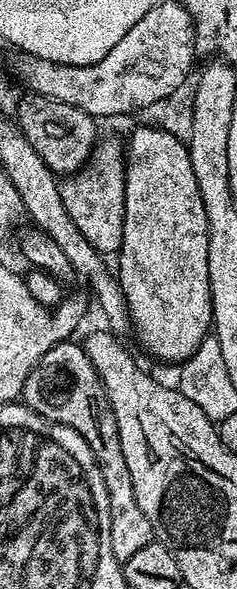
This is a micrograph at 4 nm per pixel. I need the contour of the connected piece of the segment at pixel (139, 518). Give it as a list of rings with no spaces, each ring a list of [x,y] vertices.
[[[64,340],[40,358],[24,383],[21,400],[44,419],[72,427],[86,440],[88,447],[92,447],[100,475],[104,475],[104,487],[108,487],[108,535],[112,539],[112,555],[125,563],[136,551],[148,547],[155,535],[148,515],[144,515],[140,503],[136,503],[136,490],[132,487],[132,475],[128,475],[124,447],[120,447],[120,431],[116,427],[112,403],[108,403],[108,395],[92,359],[88,359],[85,348],[76,342]]]

